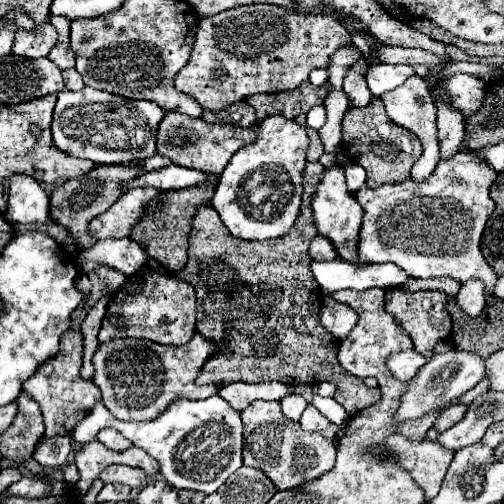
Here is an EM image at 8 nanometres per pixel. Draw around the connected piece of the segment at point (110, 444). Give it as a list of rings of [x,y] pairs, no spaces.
[[[112,428],[102,429],[97,437],[100,442],[113,451],[124,451],[132,445],[129,440]]]

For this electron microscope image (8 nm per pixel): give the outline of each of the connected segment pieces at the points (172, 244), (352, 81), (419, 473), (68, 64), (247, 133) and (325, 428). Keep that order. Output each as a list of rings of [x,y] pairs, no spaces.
[[[208,176],[208,180],[204,184],[196,184],[192,188],[182,188],[178,192],[170,192],[170,196],[162,196],[156,204],[152,204],[144,212],[140,224],[136,224],[130,238],[136,240],[138,244],[142,244],[146,248],[146,252],[150,252],[150,258],[154,258],[166,270],[180,272],[188,260],[186,250],[188,250],[188,236],[190,236],[190,228],[192,228],[192,218],[200,206],[210,204],[218,180],[220,180],[218,176]]]
[[[360,60],[360,64],[352,66],[352,68],[348,70],[346,78],[344,78],[342,90],[344,90],[344,94],[348,96],[348,102],[350,102],[352,108],[362,108],[362,106],[370,104],[370,100],[372,100],[372,94],[370,94],[368,86],[366,86],[366,80],[364,80],[366,68],[368,68],[366,62]]]
[[[402,434],[388,436],[382,442],[380,452],[410,472],[414,482],[424,490],[426,502],[430,502],[440,492],[446,470],[454,458],[454,452],[444,448],[438,440],[424,438],[414,442]]]
[[[52,16],[50,22],[56,26],[58,32],[58,42],[48,54],[48,58],[60,66],[60,70],[74,68],[74,52],[70,48],[70,20],[64,20],[62,16]]]
[[[168,112],[160,122],[160,130],[158,130],[158,154],[170,158],[178,166],[194,168],[206,174],[222,174],[222,170],[226,168],[234,152],[252,142],[256,142],[254,128],[242,130],[232,126],[208,124],[202,118],[190,118],[178,112]]]
[[[308,406],[300,418],[300,426],[308,432],[322,432],[324,438],[332,440],[332,442],[338,442],[340,436],[334,436],[334,428],[314,406]]]

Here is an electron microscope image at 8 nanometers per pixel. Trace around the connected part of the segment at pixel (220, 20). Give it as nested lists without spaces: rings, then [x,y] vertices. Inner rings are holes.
[[[250,4],[244,8],[232,8],[200,20],[190,60],[178,72],[174,84],[178,92],[192,96],[204,110],[216,112],[228,108],[238,100],[246,100],[252,94],[294,90],[304,80],[308,80],[310,70],[326,68],[334,50],[342,46],[352,46],[350,32],[342,24],[336,24],[336,20],[332,20],[332,16],[328,14],[294,14],[272,4]]]

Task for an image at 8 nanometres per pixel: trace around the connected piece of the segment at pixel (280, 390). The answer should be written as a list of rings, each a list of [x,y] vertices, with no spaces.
[[[232,382],[222,386],[218,392],[234,410],[242,412],[254,400],[282,400],[284,396],[292,394],[292,386],[268,382],[268,384],[246,384],[246,382]]]

